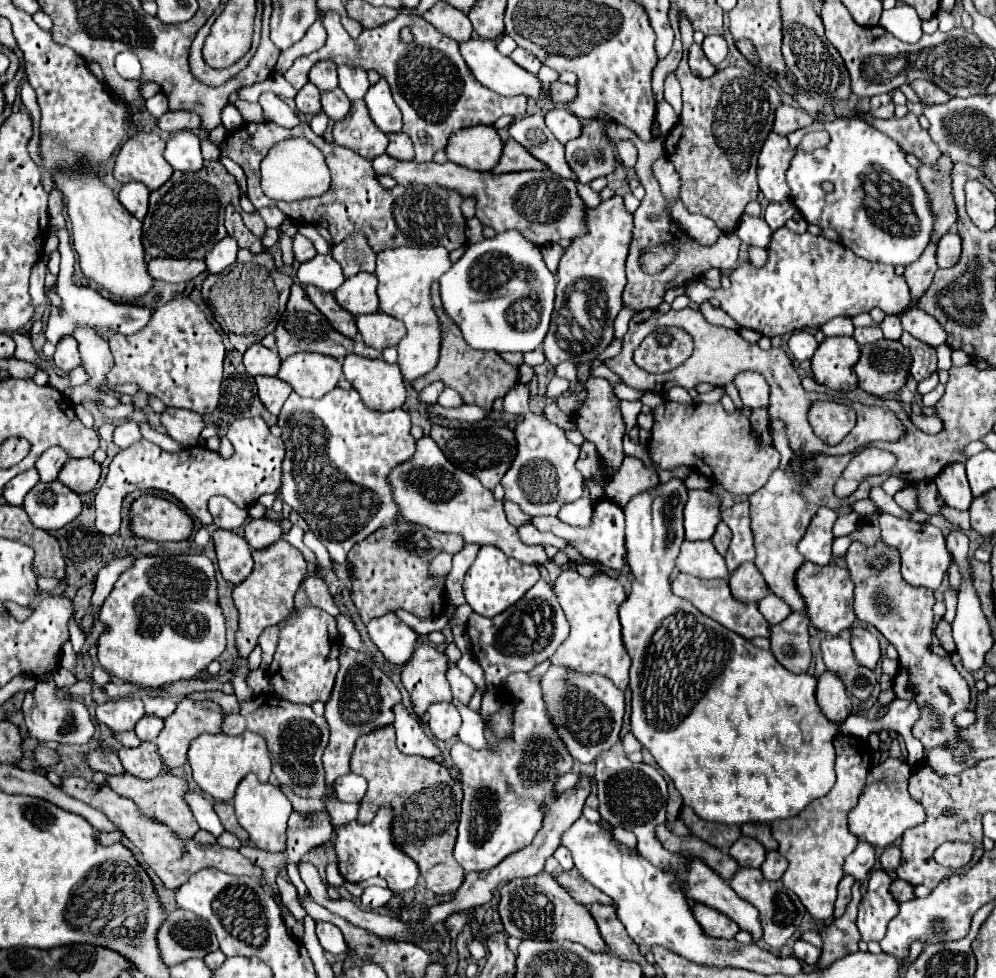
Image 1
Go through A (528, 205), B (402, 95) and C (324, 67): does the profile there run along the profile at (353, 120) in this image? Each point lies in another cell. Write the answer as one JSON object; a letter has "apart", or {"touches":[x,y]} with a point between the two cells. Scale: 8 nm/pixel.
{"A":{"touches":[378,155]},"B":"apart","C":"apart"}

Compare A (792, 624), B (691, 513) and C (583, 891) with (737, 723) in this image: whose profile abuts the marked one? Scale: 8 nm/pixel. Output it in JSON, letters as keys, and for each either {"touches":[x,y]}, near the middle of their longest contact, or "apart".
{"A":{"touches":[780,663]},"B":{"touches":[683,515]},"C":"apart"}

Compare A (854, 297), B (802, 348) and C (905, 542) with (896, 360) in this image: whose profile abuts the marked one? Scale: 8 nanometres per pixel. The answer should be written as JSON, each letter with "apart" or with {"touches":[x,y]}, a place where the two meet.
{"A":"apart","B":"apart","C":"apart"}

